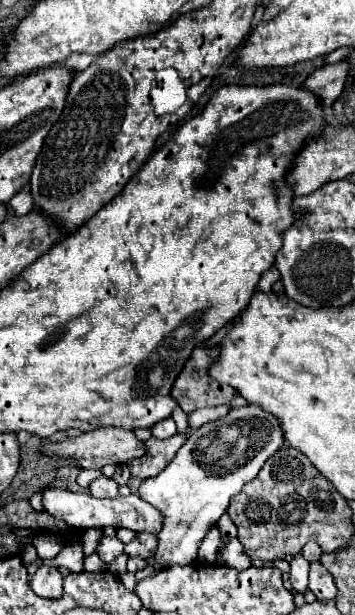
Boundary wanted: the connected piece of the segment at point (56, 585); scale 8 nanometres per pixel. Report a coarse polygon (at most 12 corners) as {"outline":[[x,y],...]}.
{"outline":[[41,565],[31,577],[37,595],[57,599],[63,575],[57,567]]}

